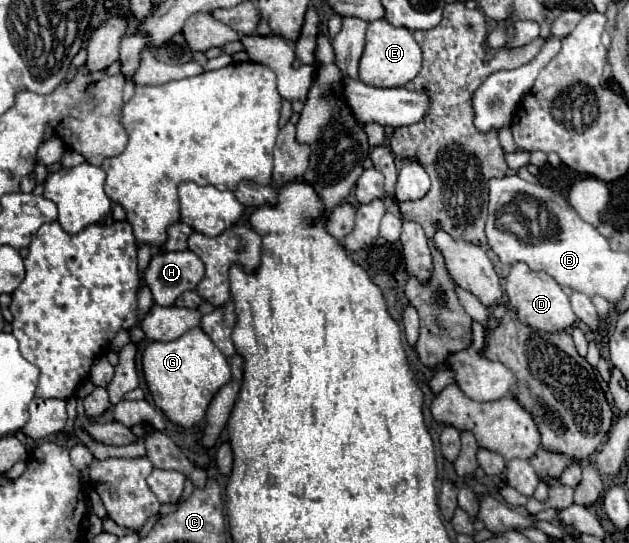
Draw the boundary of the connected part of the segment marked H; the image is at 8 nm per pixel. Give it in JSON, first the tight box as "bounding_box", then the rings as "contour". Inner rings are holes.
{"bounding_box":[143,250,205,306],"contour":[[[191,250],[157,252],[151,258],[143,280],[149,286],[155,304],[173,306],[183,292],[197,288],[203,274],[205,266]]]}

